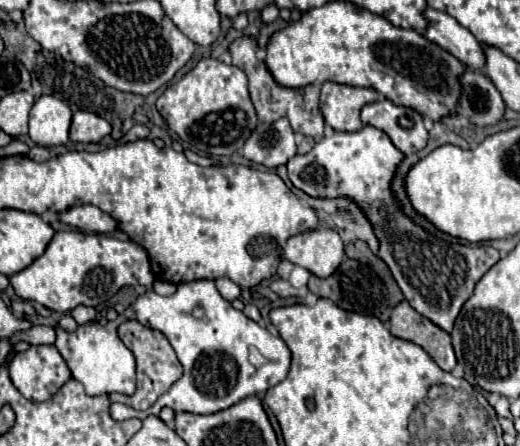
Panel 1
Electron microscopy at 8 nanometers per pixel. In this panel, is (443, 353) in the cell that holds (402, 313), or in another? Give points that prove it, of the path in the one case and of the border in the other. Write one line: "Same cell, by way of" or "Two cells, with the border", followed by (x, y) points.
Same cell, by way of (421, 337)

